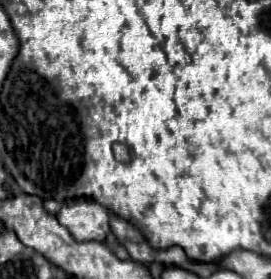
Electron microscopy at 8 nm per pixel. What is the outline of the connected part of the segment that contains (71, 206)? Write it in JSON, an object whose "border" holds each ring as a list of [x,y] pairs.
{"border":[[[93,199],[65,203],[57,213],[57,219],[77,241],[105,241],[105,235],[109,233],[109,213]]]}

